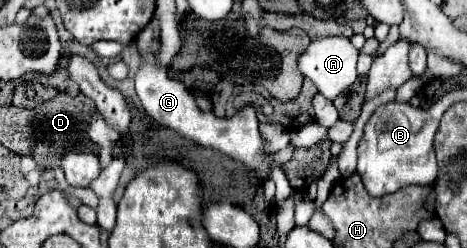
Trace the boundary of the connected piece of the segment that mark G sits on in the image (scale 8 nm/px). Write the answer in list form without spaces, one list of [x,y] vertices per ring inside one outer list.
[[[149,23],[147,29],[139,31],[139,35],[135,37],[137,43],[137,51],[141,55],[141,65],[135,77],[135,89],[137,89],[137,97],[141,99],[143,109],[161,125],[177,131],[179,135],[183,135],[185,139],[195,141],[197,145],[203,147],[211,147],[221,151],[223,155],[233,157],[235,161],[245,163],[251,171],[267,157],[265,153],[261,153],[263,147],[263,139],[259,137],[259,121],[257,121],[257,111],[253,105],[243,107],[237,115],[233,115],[231,119],[219,119],[215,117],[211,111],[201,111],[195,103],[195,97],[185,89],[185,85],[181,81],[171,81],[167,77],[167,67],[157,63],[157,53],[161,49],[161,39],[157,37],[153,25]]]

